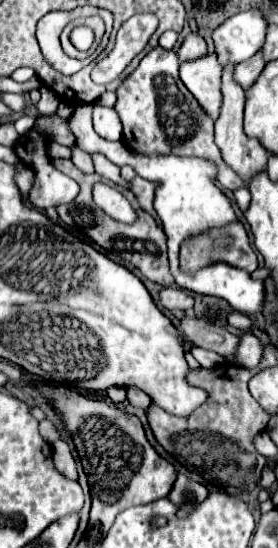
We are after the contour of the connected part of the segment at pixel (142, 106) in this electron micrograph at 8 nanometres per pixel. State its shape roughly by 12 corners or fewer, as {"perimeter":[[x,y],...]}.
{"perimeter":[[150,50],[116,90],[124,144],[138,154],[212,160],[244,186],[214,144],[214,122]]}

